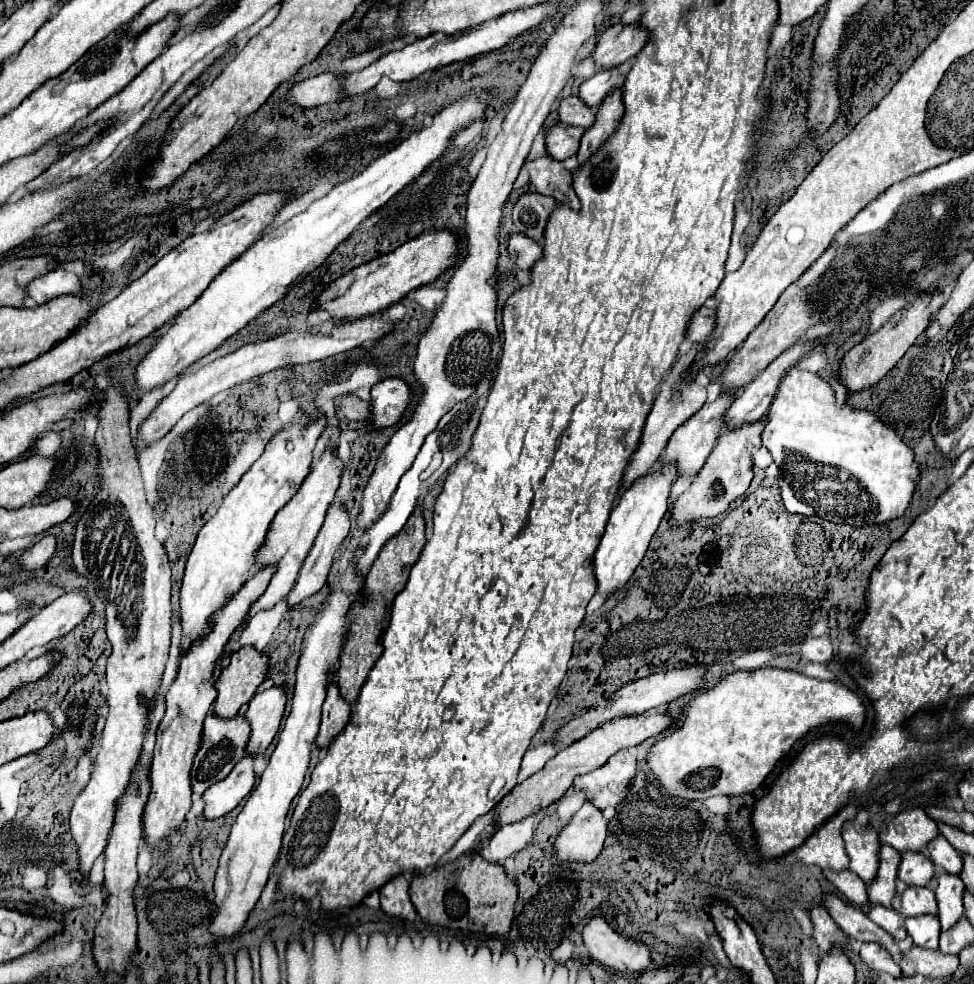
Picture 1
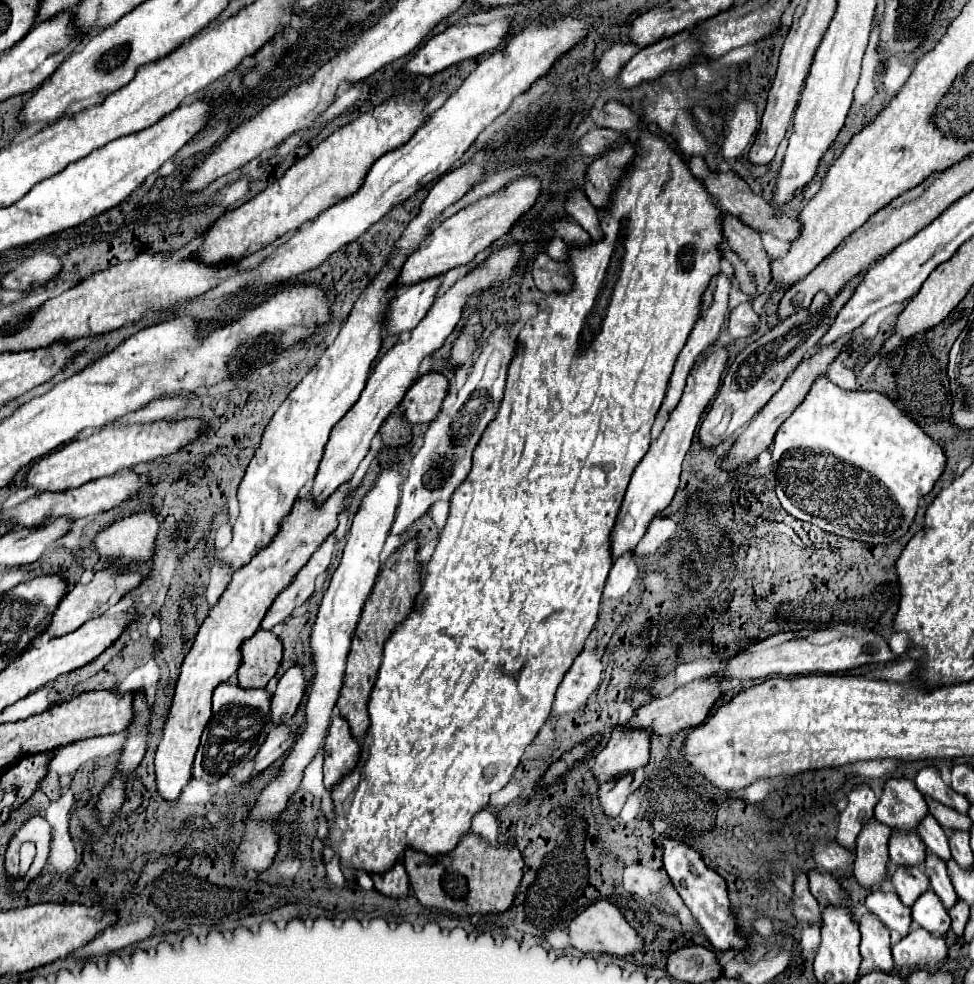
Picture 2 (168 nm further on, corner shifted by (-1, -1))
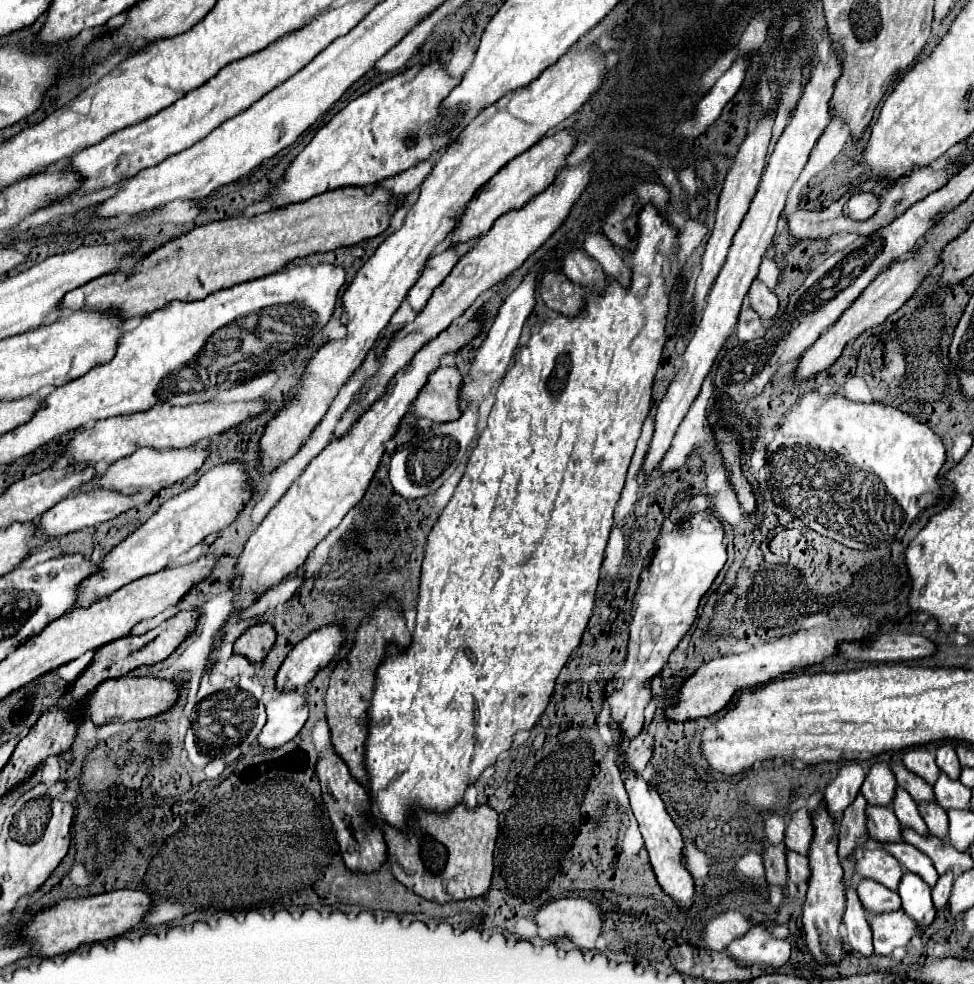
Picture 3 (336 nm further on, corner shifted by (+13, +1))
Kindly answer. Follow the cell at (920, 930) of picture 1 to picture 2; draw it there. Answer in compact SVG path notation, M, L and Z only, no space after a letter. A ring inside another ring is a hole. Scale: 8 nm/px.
M926 891L912 905L912 919L916 925L936 935L944 935L950 929L950 915L934 891Z

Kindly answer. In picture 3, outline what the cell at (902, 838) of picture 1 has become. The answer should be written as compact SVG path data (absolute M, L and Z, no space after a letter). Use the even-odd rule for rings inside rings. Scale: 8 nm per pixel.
M876 763L866 775L866 781L860 789L868 805L878 805L878 807L890 807L894 801L896 793L896 777L892 769L886 763Z

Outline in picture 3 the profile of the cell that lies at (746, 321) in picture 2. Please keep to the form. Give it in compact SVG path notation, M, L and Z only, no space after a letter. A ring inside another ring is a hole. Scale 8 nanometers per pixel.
M744 309L738 317L738 325L736 325L736 335L740 341L752 341L756 337L764 335L764 325L758 317L756 311L752 309Z

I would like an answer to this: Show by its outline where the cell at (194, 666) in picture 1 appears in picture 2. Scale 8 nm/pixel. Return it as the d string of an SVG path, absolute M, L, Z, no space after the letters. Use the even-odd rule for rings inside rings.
M344 483L322 503L316 503L308 495L300 493L290 513L282 519L272 543L258 551L258 555L254 555L248 565L234 573L232 583L228 585L220 601L212 607L210 615L204 619L190 653L182 663L180 679L176 683L176 695L170 707L168 721L164 725L164 735L156 749L156 785L158 793L166 801L178 799L190 779L190 769L196 749L200 745L200 735L212 715L214 689L218 687L218 683L228 681L236 673L236 669L240 667L242 643L260 629L260 621L264 619L278 593L294 581L296 573L308 563L320 543L330 533L334 533L334 529L338 527L338 515L346 509L346 495L350 493L350 489L352 485Z

